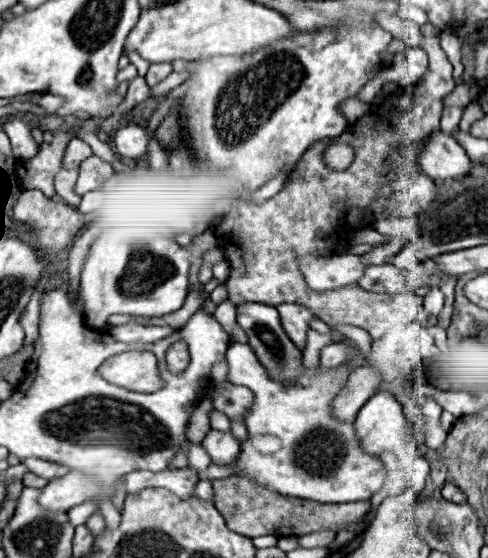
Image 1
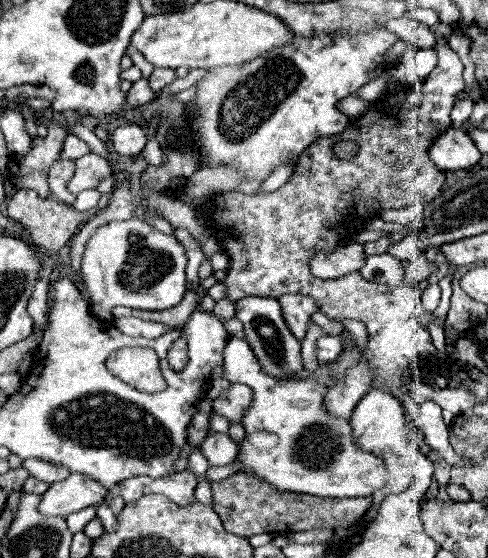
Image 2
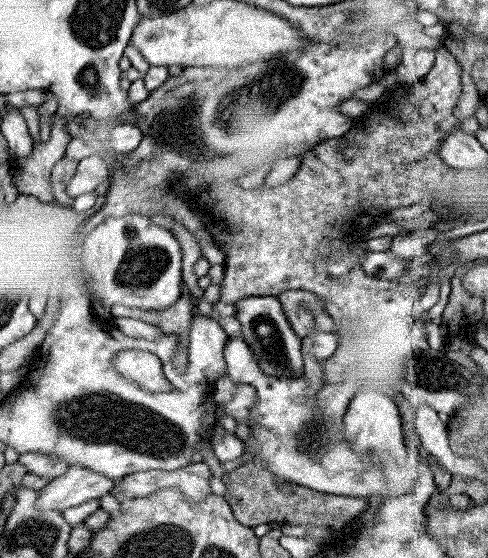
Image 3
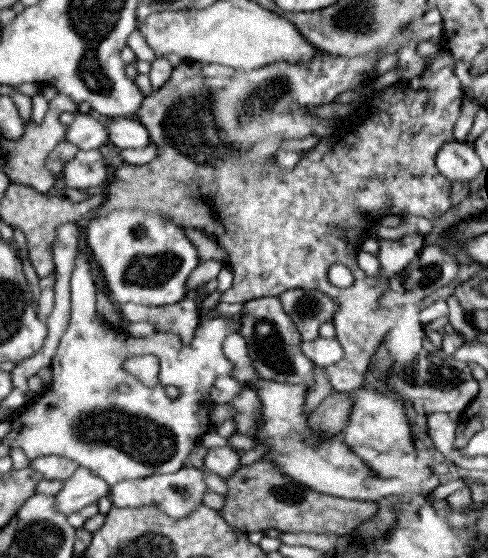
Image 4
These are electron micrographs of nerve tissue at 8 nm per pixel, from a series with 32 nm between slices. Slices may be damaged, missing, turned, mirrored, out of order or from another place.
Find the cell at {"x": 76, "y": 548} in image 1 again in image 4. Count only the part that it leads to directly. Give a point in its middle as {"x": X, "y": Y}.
{"x": 83, "y": 539}

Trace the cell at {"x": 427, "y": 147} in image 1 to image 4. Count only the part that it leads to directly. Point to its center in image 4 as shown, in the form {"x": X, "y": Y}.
{"x": 458, "y": 161}

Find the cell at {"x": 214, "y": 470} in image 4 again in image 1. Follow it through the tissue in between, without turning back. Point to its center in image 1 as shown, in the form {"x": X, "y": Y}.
{"x": 223, "y": 446}

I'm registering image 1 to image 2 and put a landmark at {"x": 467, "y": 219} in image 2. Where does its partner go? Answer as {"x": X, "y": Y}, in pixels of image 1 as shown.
{"x": 464, "y": 231}

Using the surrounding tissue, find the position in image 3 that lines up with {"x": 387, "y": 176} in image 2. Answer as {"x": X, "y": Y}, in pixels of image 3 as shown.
{"x": 394, "y": 174}

